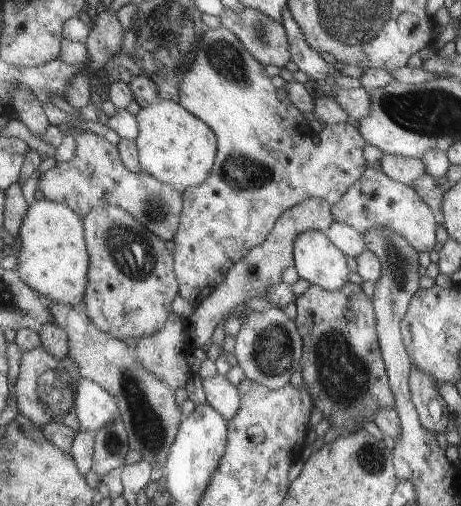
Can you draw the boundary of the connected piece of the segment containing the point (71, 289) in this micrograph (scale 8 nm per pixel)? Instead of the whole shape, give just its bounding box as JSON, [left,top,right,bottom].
[16,198,93,305]

